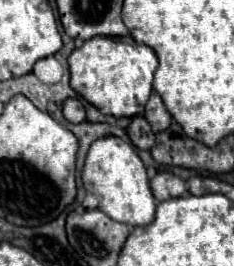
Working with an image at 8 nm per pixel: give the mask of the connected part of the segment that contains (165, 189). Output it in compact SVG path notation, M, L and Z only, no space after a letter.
M168 171L156 173L154 179L150 179L150 187L152 187L152 195L156 197L156 201L166 201L166 199L180 197L186 193L186 183Z

